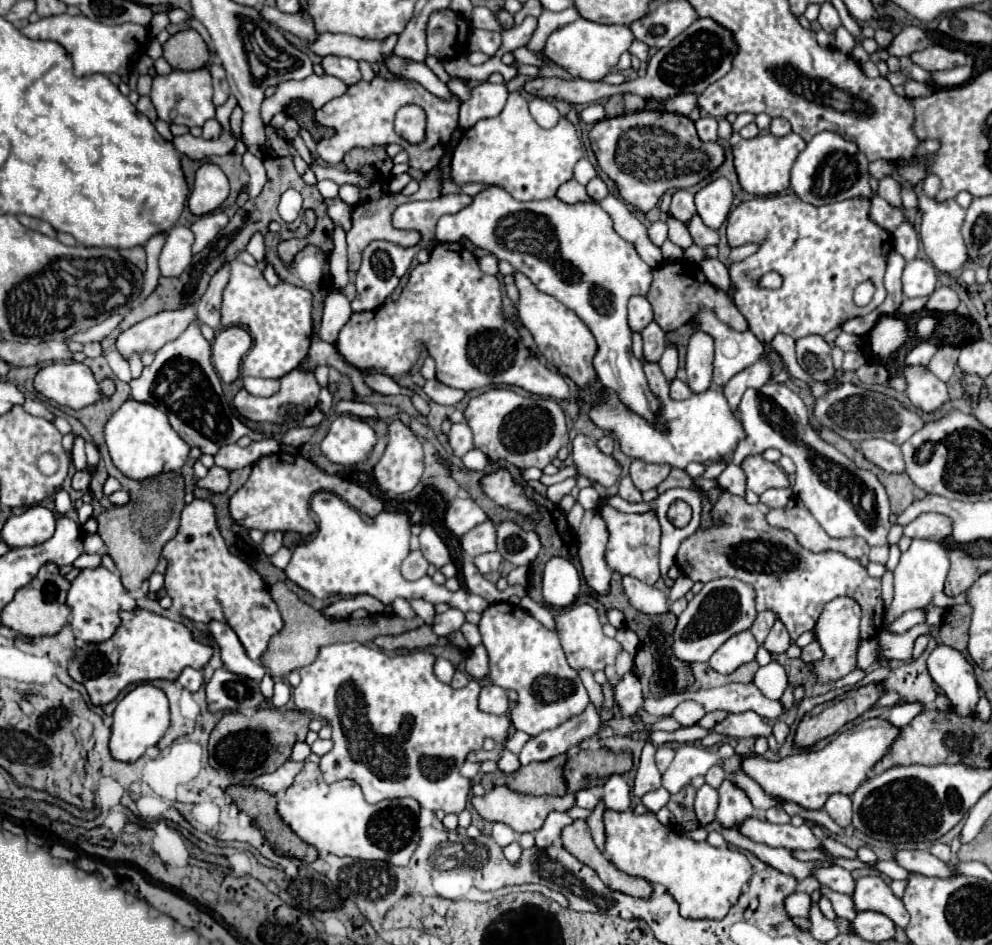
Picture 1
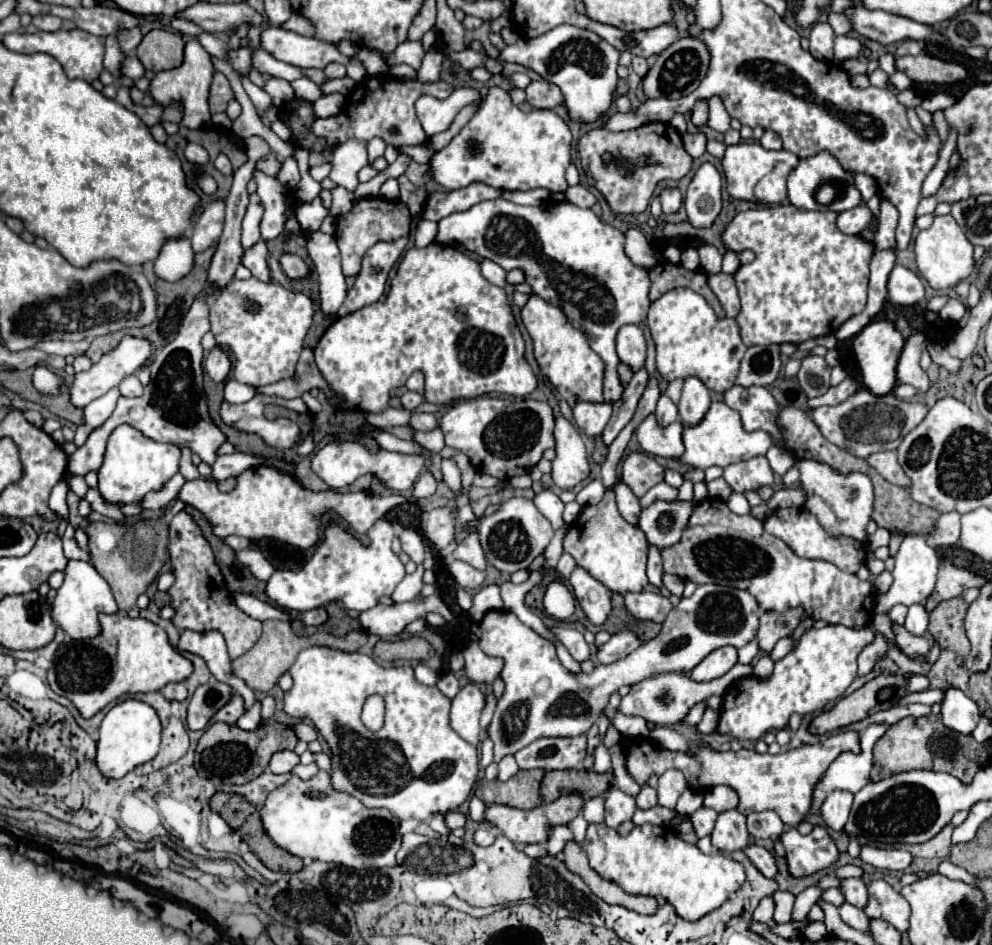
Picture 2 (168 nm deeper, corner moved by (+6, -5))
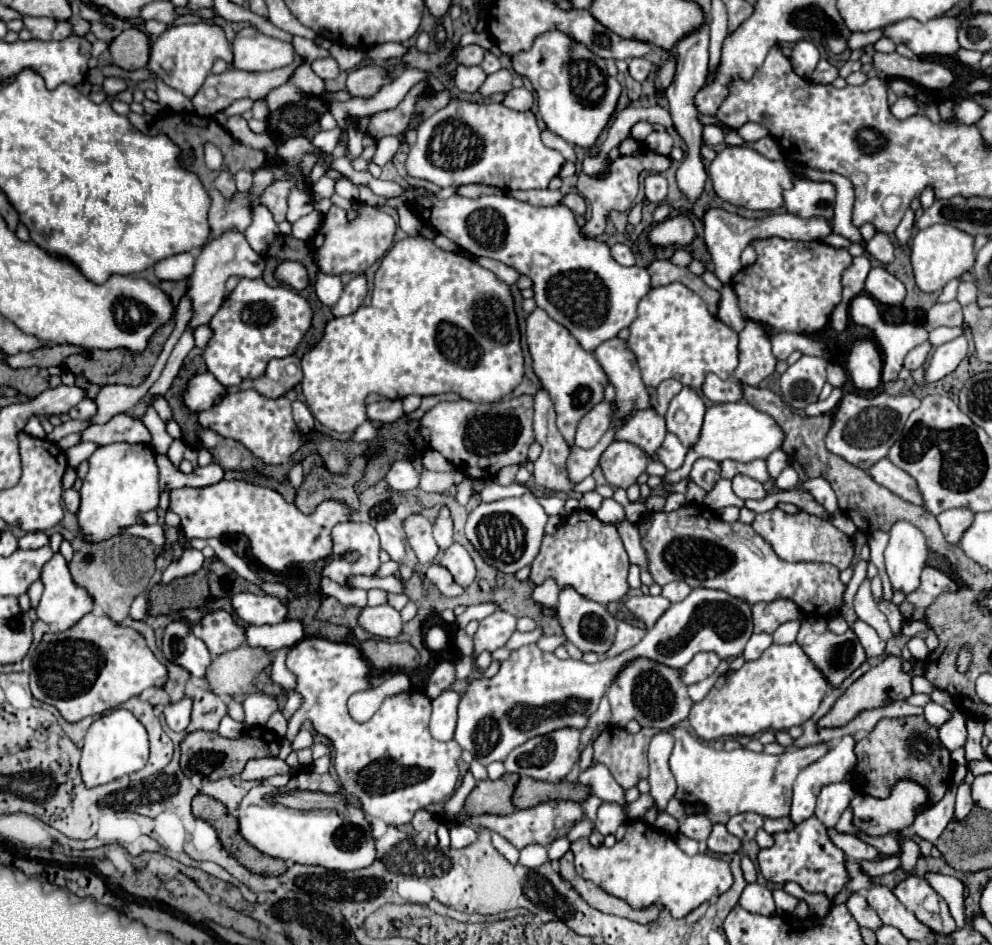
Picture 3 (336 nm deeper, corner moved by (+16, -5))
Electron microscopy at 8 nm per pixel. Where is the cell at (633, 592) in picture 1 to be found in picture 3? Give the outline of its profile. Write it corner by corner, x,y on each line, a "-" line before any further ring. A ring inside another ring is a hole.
640,594
640,596
628,598
624,604
636,618
640,618
646,624
646,628
652,628
656,618
660,618
660,614
664,614
664,610
670,606
670,600
666,600
664,596

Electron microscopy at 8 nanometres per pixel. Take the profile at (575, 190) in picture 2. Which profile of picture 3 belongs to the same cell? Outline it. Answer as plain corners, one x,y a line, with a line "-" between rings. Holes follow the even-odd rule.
564,194
562,204
568,206
576,214
584,214
586,212
586,204
584,204
584,198
580,194

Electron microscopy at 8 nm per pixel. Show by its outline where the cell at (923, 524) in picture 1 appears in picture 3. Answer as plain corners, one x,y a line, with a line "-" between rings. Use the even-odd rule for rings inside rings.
956,508
956,510
944,510
942,514
936,516
940,528
942,528
942,534
944,538
950,542
950,544
958,544
958,540
962,538
964,530
972,524
972,518
974,514
970,510
964,510
964,508

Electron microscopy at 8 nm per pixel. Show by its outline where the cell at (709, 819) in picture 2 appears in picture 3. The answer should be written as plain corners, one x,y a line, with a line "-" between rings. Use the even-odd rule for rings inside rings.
692,814
692,816
686,816
680,822
680,832
688,838
694,838
694,840
702,842
712,832
712,822
706,814

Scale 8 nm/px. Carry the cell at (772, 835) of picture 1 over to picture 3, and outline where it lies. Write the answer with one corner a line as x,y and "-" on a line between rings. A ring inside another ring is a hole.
816,816
796,824
796,828
790,832
774,834
774,846
760,850
758,864
764,878
774,884
786,884
792,880
804,890
824,892
828,898
834,898
846,884
844,852
832,844
828,830

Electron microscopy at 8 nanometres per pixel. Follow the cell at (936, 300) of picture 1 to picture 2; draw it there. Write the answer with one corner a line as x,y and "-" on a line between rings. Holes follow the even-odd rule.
952,298
942,310
940,310
940,318
942,320
950,320
950,322
960,322
964,316
966,316
968,308
964,306
964,302

